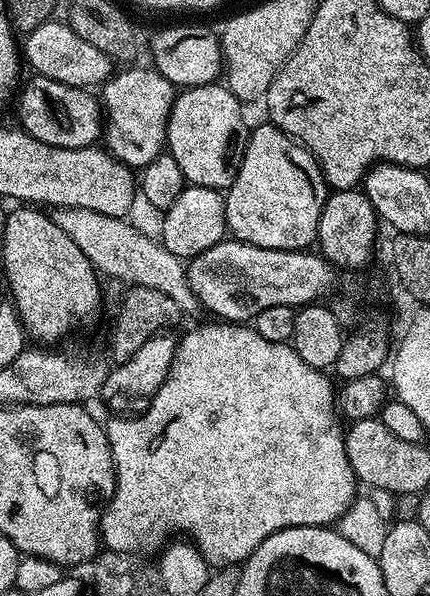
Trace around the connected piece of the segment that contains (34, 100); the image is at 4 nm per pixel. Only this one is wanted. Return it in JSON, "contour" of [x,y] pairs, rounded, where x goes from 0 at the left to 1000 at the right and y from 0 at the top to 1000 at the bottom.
{"contour":[[[70,128],[60,146],[56,144],[58,138],[37,158],[37,166],[42,164],[40,210],[84,235],[102,242],[121,242],[130,248],[195,248],[221,243],[240,230],[237,174],[221,159],[219,164],[209,159],[216,156],[207,149],[140,141],[130,134],[86,128]]]}

